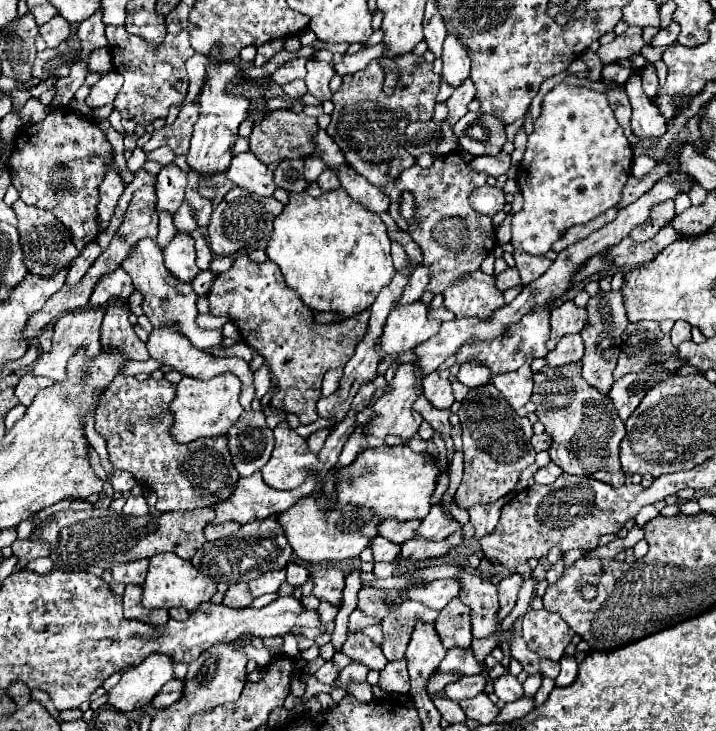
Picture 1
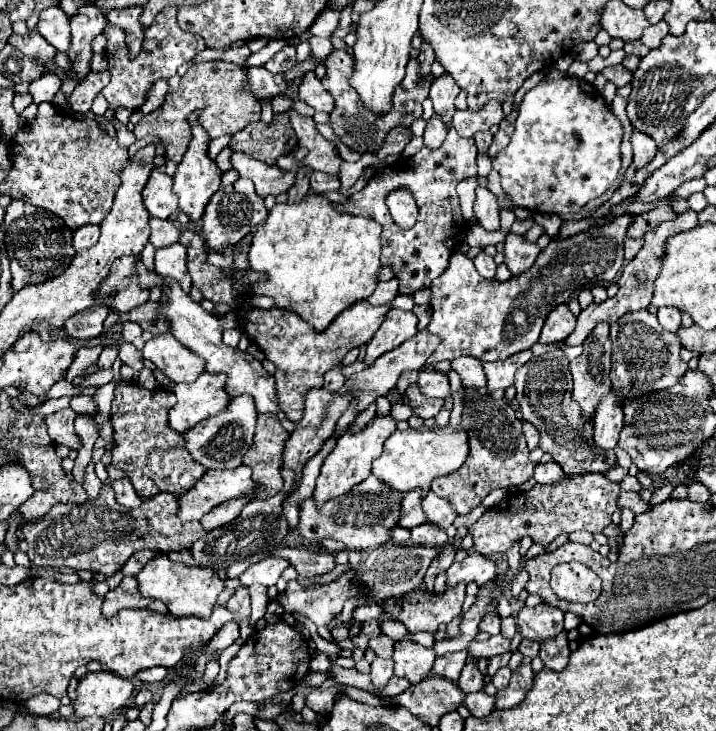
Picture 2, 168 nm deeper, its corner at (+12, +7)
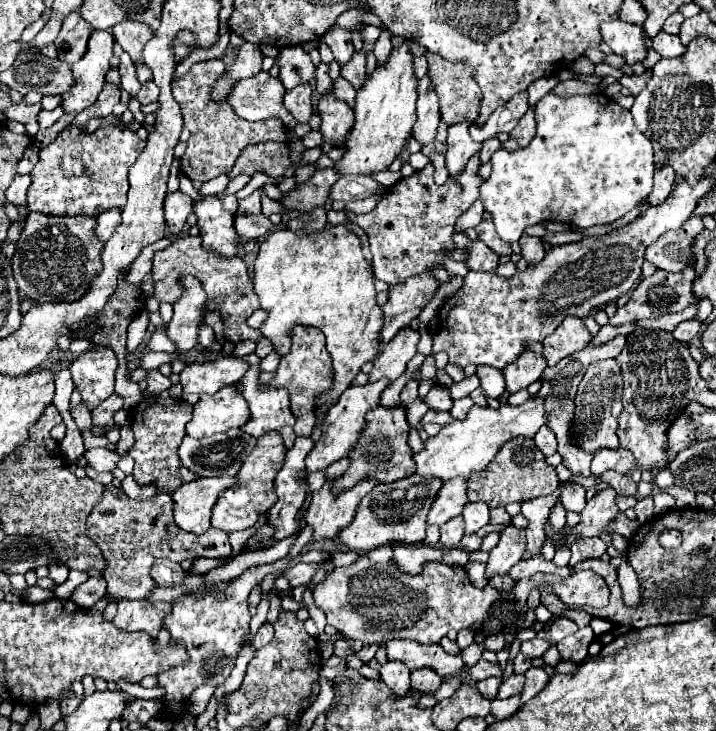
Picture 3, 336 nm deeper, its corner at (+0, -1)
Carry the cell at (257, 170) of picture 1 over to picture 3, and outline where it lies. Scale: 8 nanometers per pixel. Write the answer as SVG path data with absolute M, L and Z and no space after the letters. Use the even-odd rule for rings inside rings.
M332 168L316 170L308 182L298 184L298 188L290 192L290 196L284 196L282 206L290 210L300 210L300 212L312 212L314 208L326 204L330 196L330 188L336 180L338 180L338 174Z

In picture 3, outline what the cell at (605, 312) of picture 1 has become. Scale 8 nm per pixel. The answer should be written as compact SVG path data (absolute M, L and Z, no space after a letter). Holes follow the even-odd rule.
M614 358L596 362L586 370L574 398L576 408L574 408L572 428L570 428L570 440L578 448L594 454L596 450L602 450L602 448L616 450L620 446L616 436L616 416L622 412L620 396L622 396L622 374Z

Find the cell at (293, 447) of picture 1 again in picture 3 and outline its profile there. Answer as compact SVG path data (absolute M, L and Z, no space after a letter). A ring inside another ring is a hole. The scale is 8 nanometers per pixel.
M274 432L268 436L260 436L256 442L256 448L252 454L244 460L240 472L236 474L236 484L224 490L212 510L212 526L220 528L224 532L234 532L234 530L244 530L256 524L260 514L266 514L268 508L276 502L274 494L274 478L280 472L284 464L284 444L280 444L280 436Z

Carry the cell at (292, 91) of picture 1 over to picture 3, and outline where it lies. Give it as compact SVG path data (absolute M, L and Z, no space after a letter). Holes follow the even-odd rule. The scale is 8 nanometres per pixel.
M258 72L252 78L236 82L234 90L228 96L228 104L244 120L254 122L266 118L280 118L288 128L294 128L296 120L282 104L284 92L286 88L278 78L272 78L268 72Z

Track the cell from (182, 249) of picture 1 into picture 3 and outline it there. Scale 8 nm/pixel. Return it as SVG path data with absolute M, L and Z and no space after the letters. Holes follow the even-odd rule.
M184 276L184 294L174 304L174 316L168 324L168 338L176 344L176 352L186 354L198 344L198 324L204 314L204 288L196 278Z

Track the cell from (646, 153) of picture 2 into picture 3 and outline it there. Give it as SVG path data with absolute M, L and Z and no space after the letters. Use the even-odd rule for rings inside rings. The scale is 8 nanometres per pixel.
M670 166L656 170L656 174L654 174L654 190L648 196L650 206L658 206L668 198L668 194L674 188L674 178L676 178L676 172Z

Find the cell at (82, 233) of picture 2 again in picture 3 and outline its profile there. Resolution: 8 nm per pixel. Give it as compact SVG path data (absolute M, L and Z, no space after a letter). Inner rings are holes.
M112 208L112 210L106 210L98 216L98 226L96 226L96 236L98 240L106 242L110 240L112 232L122 224L122 218L120 218L120 208Z

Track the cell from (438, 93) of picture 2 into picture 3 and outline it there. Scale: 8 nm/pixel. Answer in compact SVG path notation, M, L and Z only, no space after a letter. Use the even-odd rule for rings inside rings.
M456 124L448 128L446 168L452 180L456 180L464 172L468 160L482 150L482 144L474 142L472 136L468 134L468 126L470 124Z

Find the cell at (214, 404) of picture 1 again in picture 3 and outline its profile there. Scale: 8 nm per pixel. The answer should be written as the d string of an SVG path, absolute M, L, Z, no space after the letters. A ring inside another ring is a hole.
M232 386L222 388L214 396L204 394L194 406L194 416L186 424L188 436L204 438L226 432L228 428L240 428L250 420L250 408Z

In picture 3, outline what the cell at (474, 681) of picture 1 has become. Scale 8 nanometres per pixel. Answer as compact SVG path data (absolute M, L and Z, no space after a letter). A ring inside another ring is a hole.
M486 678L486 680L480 680L476 686L480 690L480 694L488 700L494 700L496 694L498 694L498 688L502 684L502 678Z

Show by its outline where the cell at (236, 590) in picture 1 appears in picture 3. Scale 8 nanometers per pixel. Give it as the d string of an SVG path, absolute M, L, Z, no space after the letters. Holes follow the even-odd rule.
M264 622L264 624L260 626L260 630L256 632L256 636L252 638L250 646L252 646L254 650L260 650L260 648L262 648L262 646L266 646L266 644L268 644L272 638L274 638L274 630L272 630L272 624Z

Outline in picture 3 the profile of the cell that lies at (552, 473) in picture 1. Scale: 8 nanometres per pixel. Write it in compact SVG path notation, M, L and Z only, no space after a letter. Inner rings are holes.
M578 484L562 486L562 506L570 512L582 512L586 506L586 490Z

